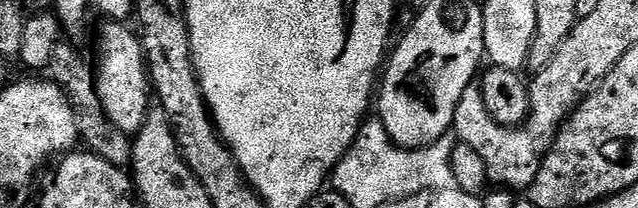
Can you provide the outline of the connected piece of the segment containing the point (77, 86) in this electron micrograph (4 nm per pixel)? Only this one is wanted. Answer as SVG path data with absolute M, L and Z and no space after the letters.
M63 40L56 44L51 53L49 68L46 71L49 79L57 82L66 94L70 106L77 116L78 132L81 141L88 144L87 149L100 155L106 162L114 166L127 167L130 163L133 143L127 134L115 130L105 116L97 94L96 77L93 67L80 58L71 47L69 41Z

